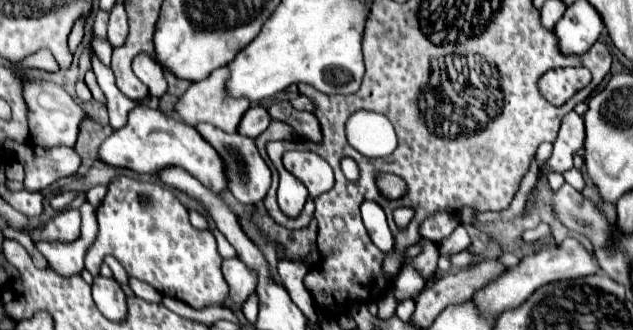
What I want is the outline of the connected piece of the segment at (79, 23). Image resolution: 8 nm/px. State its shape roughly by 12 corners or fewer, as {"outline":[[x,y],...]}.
{"outline":[[84,18],[76,21],[68,38],[75,52],[84,36]]}

